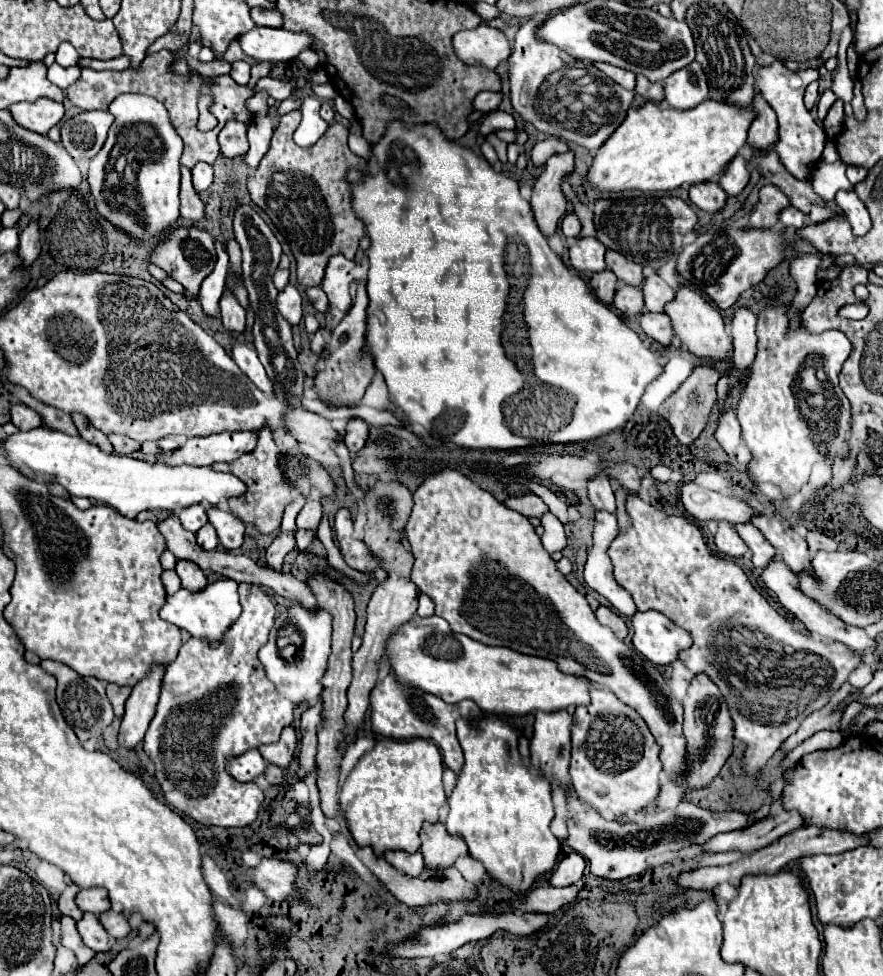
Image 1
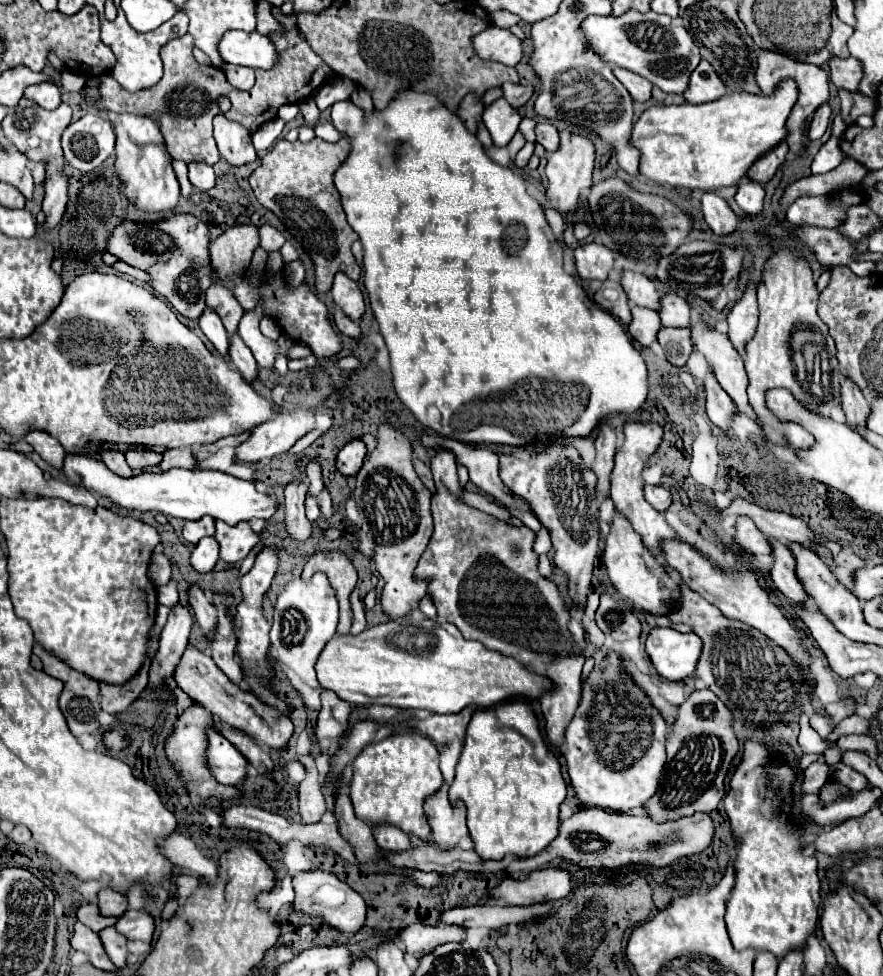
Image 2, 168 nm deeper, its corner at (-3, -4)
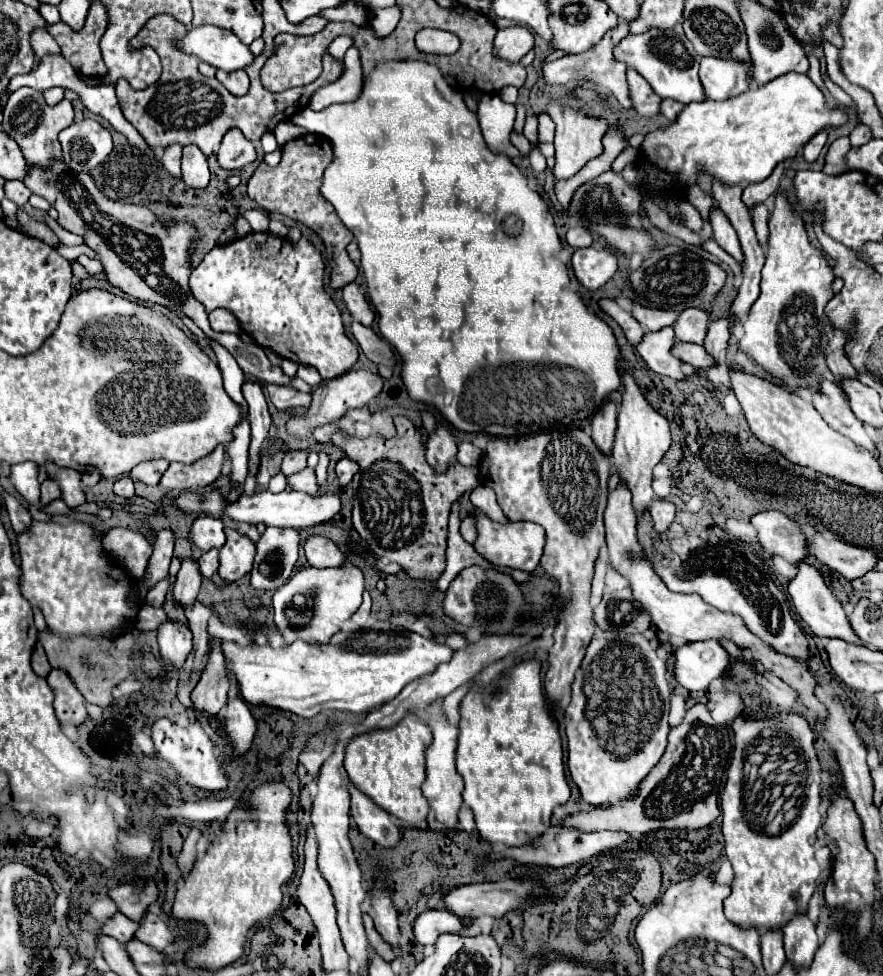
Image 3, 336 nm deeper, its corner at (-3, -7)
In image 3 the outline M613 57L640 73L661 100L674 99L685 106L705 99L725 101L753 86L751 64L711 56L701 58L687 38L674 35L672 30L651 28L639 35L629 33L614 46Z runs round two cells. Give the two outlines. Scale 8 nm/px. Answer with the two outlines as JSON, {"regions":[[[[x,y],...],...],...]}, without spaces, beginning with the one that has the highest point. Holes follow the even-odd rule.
{"regions":[[[[651,28],[639,35],[629,33],[629,35],[626,35],[626,37],[614,46],[613,57],[615,61],[625,64],[626,68],[634,69],[635,72],[640,73],[648,81],[650,87],[654,89],[654,92],[661,97],[661,100],[674,99],[674,101],[684,103],[685,106],[688,103],[705,100],[705,93],[699,79],[701,55],[694,50],[687,38],[674,35],[672,30]]],[[[707,56],[699,63],[699,79],[705,99],[725,101],[753,86],[751,64]]]]}

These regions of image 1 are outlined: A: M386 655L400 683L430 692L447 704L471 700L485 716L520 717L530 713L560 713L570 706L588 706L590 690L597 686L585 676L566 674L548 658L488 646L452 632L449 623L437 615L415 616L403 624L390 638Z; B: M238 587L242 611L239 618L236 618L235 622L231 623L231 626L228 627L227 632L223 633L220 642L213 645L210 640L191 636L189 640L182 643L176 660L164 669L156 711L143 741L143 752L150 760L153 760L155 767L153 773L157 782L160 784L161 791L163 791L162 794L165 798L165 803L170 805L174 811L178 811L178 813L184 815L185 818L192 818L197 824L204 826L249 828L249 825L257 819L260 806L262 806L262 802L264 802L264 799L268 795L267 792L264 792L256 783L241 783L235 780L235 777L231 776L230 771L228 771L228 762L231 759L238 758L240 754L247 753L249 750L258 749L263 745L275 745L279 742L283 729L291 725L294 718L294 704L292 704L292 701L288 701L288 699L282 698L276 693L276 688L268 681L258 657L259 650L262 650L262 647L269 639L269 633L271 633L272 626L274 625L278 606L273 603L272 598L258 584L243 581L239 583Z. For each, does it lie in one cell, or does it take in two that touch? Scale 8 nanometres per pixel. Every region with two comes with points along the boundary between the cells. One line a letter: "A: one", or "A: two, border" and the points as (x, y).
A: one
B: one

